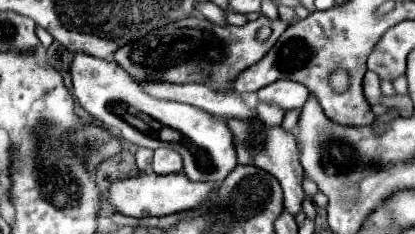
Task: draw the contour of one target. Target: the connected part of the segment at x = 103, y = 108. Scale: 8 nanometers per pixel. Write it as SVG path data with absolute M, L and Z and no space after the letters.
M76 54L70 66L74 98L80 106L106 128L120 132L124 140L144 148L172 148L184 160L184 174L192 182L220 184L232 168L236 168L236 152L232 134L224 122L214 120L212 114L170 100L156 100L148 96L116 62L106 62L90 54Z

